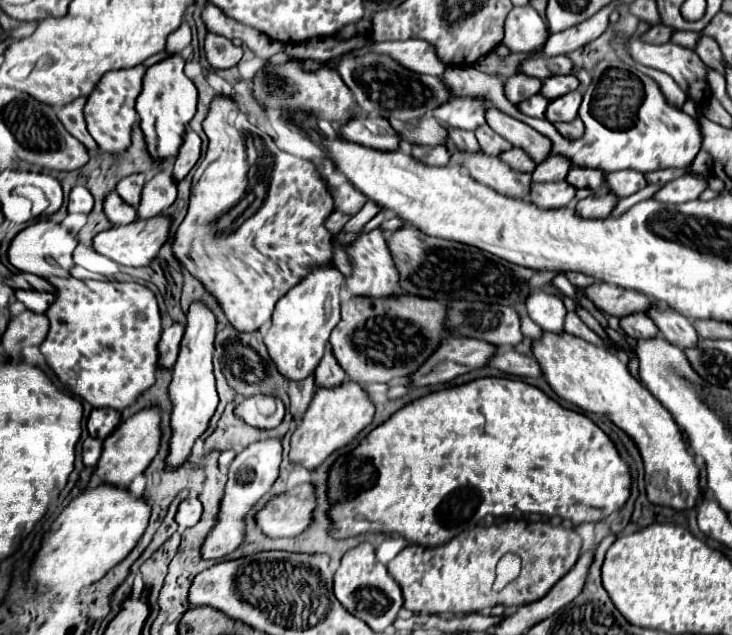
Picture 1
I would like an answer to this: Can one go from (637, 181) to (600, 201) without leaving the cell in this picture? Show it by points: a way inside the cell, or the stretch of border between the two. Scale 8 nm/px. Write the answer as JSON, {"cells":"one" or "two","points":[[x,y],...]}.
{"cells":"two","points":[[604,185],[613,194],[615,194],[615,196],[618,199]]}

